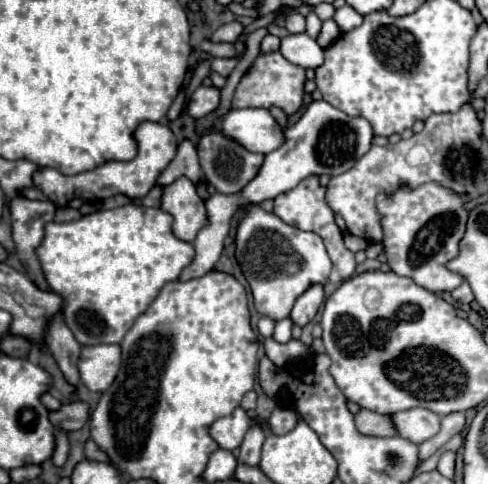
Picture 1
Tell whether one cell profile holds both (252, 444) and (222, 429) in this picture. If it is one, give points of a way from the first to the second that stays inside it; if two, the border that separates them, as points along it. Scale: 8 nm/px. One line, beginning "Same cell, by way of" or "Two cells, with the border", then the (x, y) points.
Two cells, with the border (239, 447), (242, 444), (242, 441), (244, 440), (246, 433), (249, 431), (249, 428), (260, 426), (263, 430), (266, 431)

